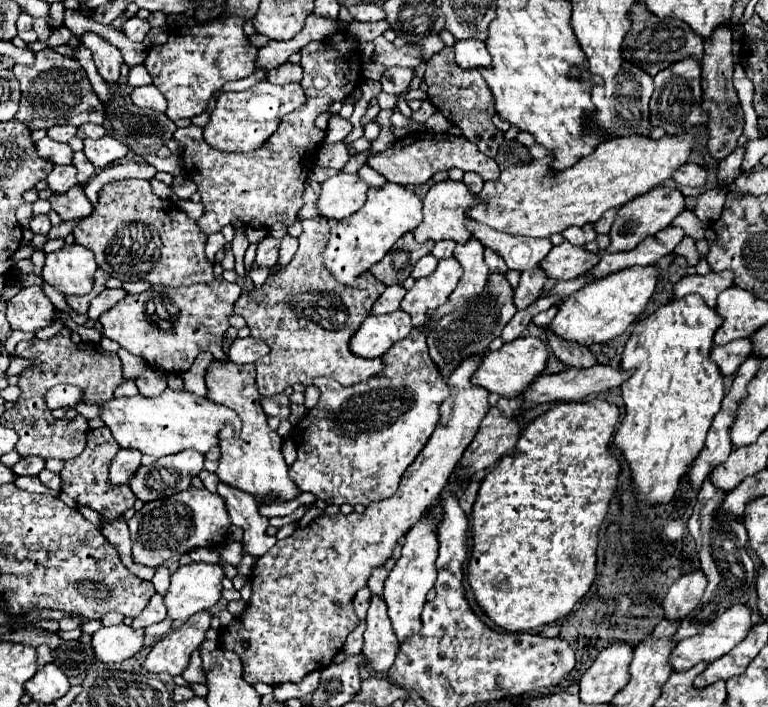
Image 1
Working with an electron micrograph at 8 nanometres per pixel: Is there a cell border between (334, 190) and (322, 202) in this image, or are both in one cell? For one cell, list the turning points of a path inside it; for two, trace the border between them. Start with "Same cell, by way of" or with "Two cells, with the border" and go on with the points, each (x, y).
Same cell, by way of (328, 197)

